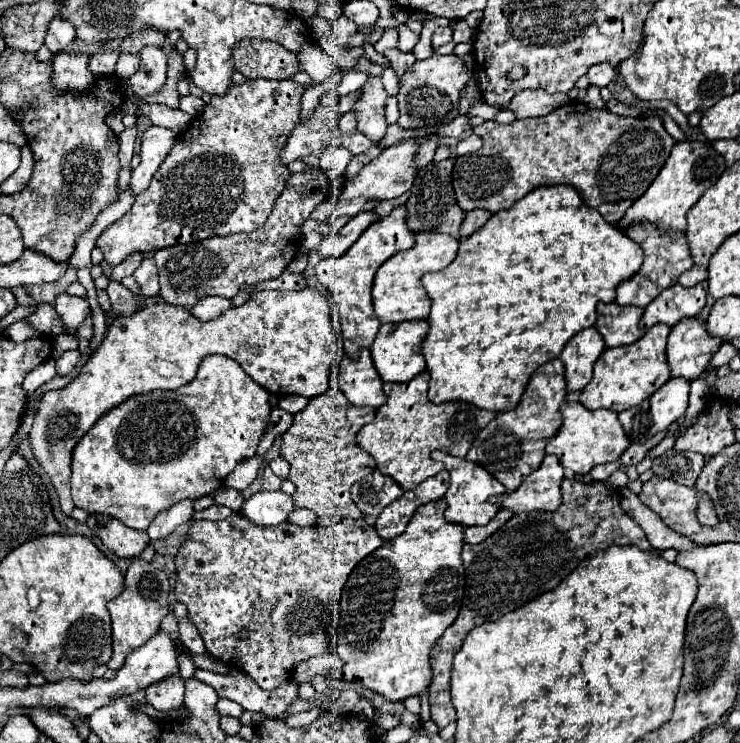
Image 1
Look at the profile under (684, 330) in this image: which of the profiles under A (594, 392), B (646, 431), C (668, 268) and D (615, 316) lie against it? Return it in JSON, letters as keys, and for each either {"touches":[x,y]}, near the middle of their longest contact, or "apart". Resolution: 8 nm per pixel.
{"A":{"touches":[665,353]},"B":{"touches":[681,377]},"C":"apart","D":"apart"}

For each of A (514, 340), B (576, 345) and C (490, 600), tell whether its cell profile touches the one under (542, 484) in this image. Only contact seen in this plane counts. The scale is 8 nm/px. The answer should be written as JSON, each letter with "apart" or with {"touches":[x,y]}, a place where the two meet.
{"A":"apart","B":"apart","C":{"touches":[546,510]}}

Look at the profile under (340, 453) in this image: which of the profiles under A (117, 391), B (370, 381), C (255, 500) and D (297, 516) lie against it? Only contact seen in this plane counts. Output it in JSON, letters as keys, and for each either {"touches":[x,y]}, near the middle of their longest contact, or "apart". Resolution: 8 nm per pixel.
{"A":{"touches":[319,394]},"B":{"touches":[353,404]},"C":{"touches":[293,501]},"D":{"touches":[308,509]}}

